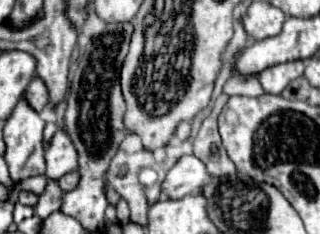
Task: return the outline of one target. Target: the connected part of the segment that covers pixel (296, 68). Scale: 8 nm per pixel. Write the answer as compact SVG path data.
M302 60L274 64L260 72L260 82L268 94L280 94L294 78L300 78L304 72Z

